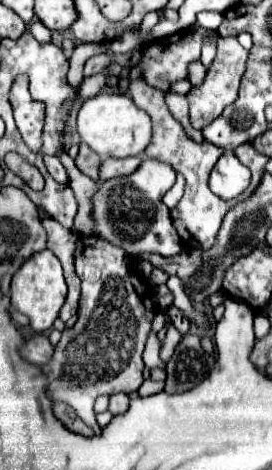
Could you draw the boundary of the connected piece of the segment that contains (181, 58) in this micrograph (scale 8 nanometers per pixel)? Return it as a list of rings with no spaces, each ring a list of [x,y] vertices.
[[[192,26],[184,32],[176,32],[174,36],[168,36],[164,40],[156,40],[152,44],[148,44],[142,52],[142,58],[138,62],[142,74],[144,74],[144,80],[154,86],[154,88],[160,88],[160,90],[168,90],[172,82],[176,80],[182,80],[182,78],[188,78],[188,64],[192,60],[198,60],[200,58],[200,48],[202,48],[202,40],[204,36],[214,36],[216,32],[214,30],[206,30],[206,28],[200,28],[200,26]]]

